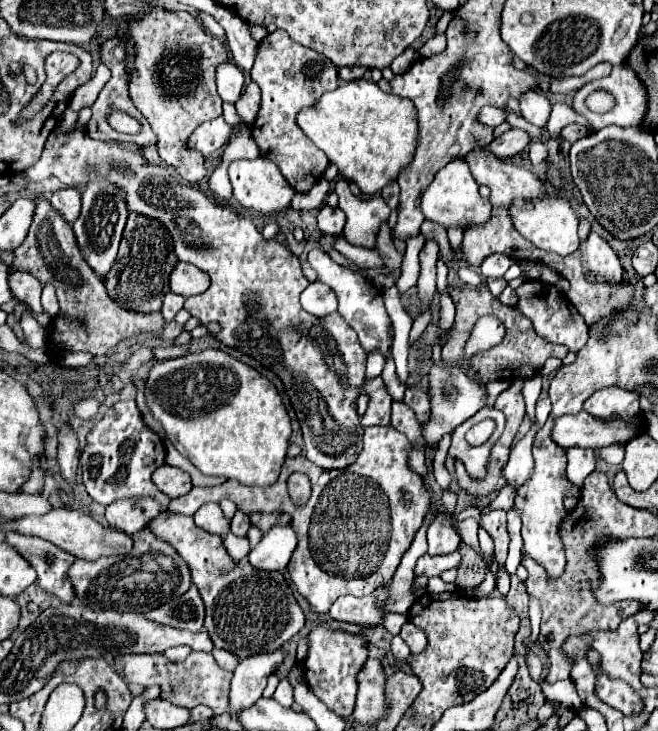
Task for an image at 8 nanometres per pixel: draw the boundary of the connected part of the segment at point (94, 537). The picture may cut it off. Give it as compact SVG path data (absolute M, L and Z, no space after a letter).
M54 509L48 511L46 515L38 515L38 517L20 517L20 519L12 519L12 521L2 521L4 525L4 533L14 531L20 535L30 535L30 537L40 537L44 541L54 543L56 547L72 553L78 559L98 559L102 555L126 555L126 551L130 551L130 535L126 535L124 531L114 531L104 527L102 523L94 521L90 515L82 513L82 511L74 511L74 509Z

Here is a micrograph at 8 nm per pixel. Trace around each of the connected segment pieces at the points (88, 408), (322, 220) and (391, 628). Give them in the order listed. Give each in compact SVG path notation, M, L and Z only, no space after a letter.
M84 397L84 399L80 399L75 407L75 413L78 417L82 417L82 419L92 419L94 415L96 415L96 411L98 411L98 399L94 399L94 397Z
M324 205L318 213L318 227L320 227L320 231L324 231L328 235L334 235L334 237L340 235L344 229L344 223L346 223L346 217L340 207Z
M387 613L384 615L383 626L393 635L400 633L402 625L408 620L408 615L399 613Z

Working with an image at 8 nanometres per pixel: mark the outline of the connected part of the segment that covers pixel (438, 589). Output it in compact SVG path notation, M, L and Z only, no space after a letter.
M439 576L428 579L427 591L432 594L452 592L456 590L454 583L446 583Z

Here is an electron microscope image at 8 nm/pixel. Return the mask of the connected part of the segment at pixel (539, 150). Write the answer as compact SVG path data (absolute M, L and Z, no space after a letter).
M533 142L529 150L529 158L533 165L541 163L547 156L547 147L541 142Z

